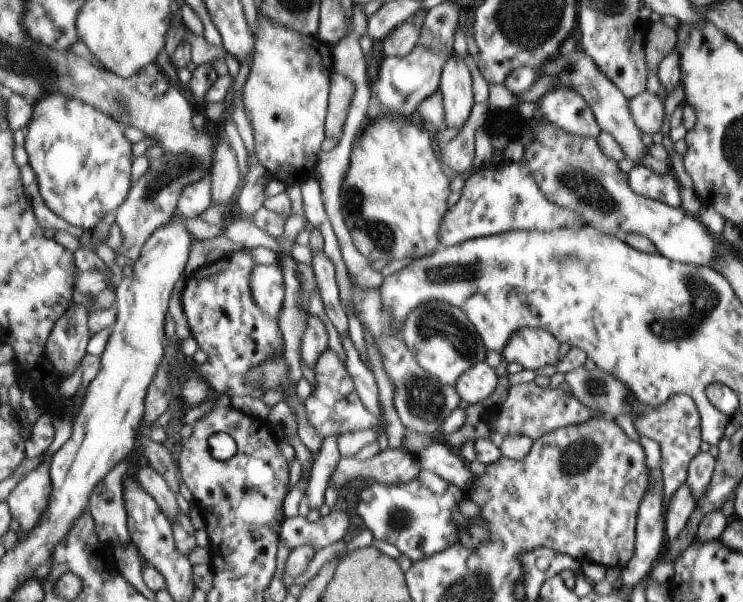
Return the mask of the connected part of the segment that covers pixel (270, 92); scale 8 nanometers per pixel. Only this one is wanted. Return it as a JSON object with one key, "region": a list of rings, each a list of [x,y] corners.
{"region":[[[261,13],[257,18],[257,30],[254,30],[254,34],[256,50],[247,84],[243,88],[243,106],[255,131],[257,156],[273,179],[282,181],[287,186],[302,184],[316,178],[317,154],[321,152],[321,146],[327,138],[326,121],[332,74],[338,73],[333,56],[335,45],[330,40],[321,40],[318,36],[311,37],[310,34],[301,34],[279,26]]]}

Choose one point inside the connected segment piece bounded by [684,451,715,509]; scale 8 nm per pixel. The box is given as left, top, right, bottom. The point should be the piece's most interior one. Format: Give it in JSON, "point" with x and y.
{"point":[700,468]}

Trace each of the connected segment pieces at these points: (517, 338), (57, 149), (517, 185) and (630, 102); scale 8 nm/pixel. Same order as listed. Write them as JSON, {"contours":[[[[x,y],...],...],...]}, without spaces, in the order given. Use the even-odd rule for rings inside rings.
{"contours":[[[[528,327],[513,334],[503,356],[508,363],[519,363],[525,369],[539,370],[543,366],[557,365],[561,357],[560,339],[548,330]]],[[[51,92],[45,100],[35,102],[33,110],[35,112],[23,146],[36,175],[42,200],[51,211],[71,226],[93,230],[103,216],[116,212],[124,204],[132,189],[131,164],[135,157],[131,155],[132,142],[125,136],[125,126],[99,108],[79,98],[69,98],[61,92]]],[[[506,162],[499,170],[476,171],[468,179],[463,196],[449,209],[441,228],[441,245],[457,246],[474,238],[503,234],[516,230],[551,232],[559,228],[579,230],[583,225],[579,214],[549,202],[529,166],[522,162]]],[[[646,90],[637,96],[627,99],[627,106],[635,126],[642,134],[653,134],[659,131],[661,122],[665,118],[663,100],[660,96],[649,94]]]]}

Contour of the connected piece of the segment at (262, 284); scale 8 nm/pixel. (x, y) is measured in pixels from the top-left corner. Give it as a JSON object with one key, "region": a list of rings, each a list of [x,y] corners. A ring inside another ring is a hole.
{"region":[[[256,264],[251,274],[251,290],[265,314],[278,319],[284,308],[286,286],[281,265]]]}

